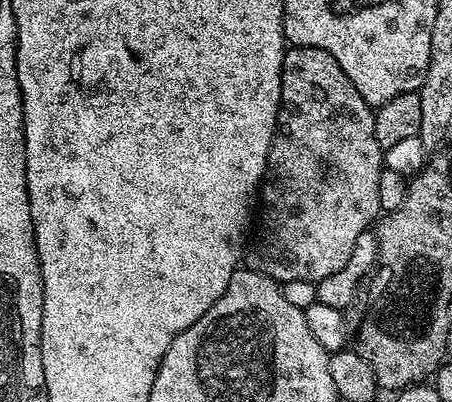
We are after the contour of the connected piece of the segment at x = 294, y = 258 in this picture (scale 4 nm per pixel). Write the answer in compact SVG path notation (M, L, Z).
M288 47L283 54L279 121L275 123L275 137L261 181L261 207L257 212L259 233L256 236L254 233L246 249L246 267L278 280L280 285L285 282L315 284L341 270L341 266L349 262L357 238L380 219L383 170L383 149L377 142L372 105L367 104L365 98L357 94L357 86L345 78L345 70L337 66L337 58L325 54L325 50Z

